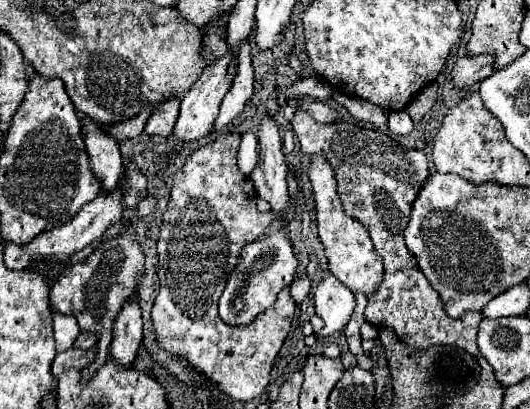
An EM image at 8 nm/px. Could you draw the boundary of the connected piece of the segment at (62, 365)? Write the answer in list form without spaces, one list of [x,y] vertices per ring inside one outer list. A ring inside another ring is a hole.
[[[71,348],[67,352],[61,352],[55,356],[53,360],[53,376],[59,376],[61,372],[69,370],[69,368],[87,368],[89,364],[93,364],[97,358],[97,350],[91,348],[87,352],[83,352],[81,348]]]

